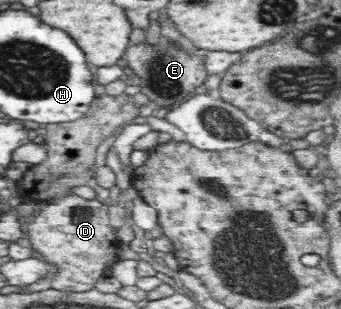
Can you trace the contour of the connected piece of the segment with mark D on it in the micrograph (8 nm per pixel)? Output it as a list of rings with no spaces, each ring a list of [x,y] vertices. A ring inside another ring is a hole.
[[[77,194],[63,195],[52,203],[43,202],[28,224],[28,238],[35,255],[43,256],[56,272],[51,288],[65,293],[86,292],[95,287],[100,276],[120,261],[117,249],[121,242],[109,225],[108,202],[85,199]]]

